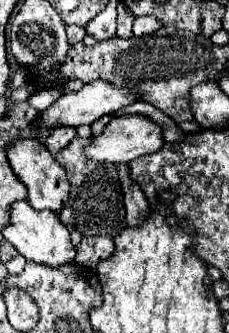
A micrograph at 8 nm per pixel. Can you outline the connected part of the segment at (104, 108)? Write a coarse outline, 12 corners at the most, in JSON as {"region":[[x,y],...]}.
{"region":[[91,81],[59,97],[39,125],[91,125],[139,99],[131,89]]}

